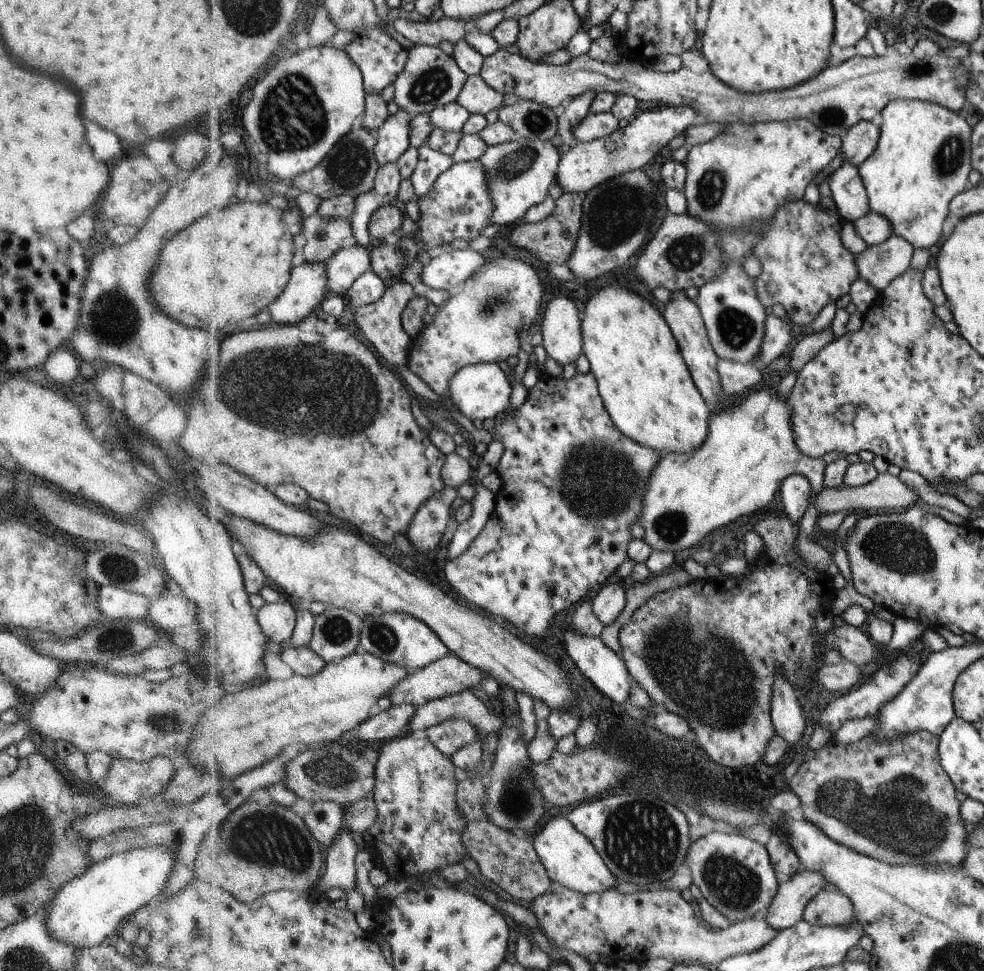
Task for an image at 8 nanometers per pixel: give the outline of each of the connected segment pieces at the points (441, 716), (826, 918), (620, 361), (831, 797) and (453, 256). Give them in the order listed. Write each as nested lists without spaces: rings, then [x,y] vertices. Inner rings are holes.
[[[462,691],[418,708],[411,722],[410,733],[428,730],[450,719],[463,718],[478,726],[478,734],[483,739],[490,733],[499,732],[503,725],[502,717],[492,715],[472,691]]]
[[[822,889],[804,907],[803,919],[811,925],[842,926],[856,922],[851,899],[838,890]]]
[[[608,284],[588,300],[584,319],[581,320],[583,353],[591,364],[591,373],[598,381],[603,404],[620,432],[658,451],[661,456],[699,450],[708,436],[708,406],[683,359],[682,349],[661,307],[655,307],[638,294],[624,285]]]
[[[927,730],[914,731],[911,735],[900,734],[898,740],[875,739],[874,737],[864,737],[858,742],[850,744],[838,744],[828,741],[820,750],[817,750],[810,758],[807,758],[798,770],[788,780],[791,790],[798,795],[801,802],[803,818],[810,821],[820,828],[821,832],[826,833],[833,841],[838,844],[846,845],[848,848],[855,849],[856,852],[864,853],[886,864],[912,865],[924,867],[925,864],[938,864],[959,866],[966,859],[968,846],[964,844],[964,834],[966,830],[962,828],[960,822],[960,811],[958,800],[956,800],[956,789],[951,777],[944,770],[942,760],[939,756],[939,737]]]
[[[473,248],[436,254],[424,268],[422,280],[432,288],[448,290],[454,295],[462,290],[465,280],[486,263],[482,253]]]

